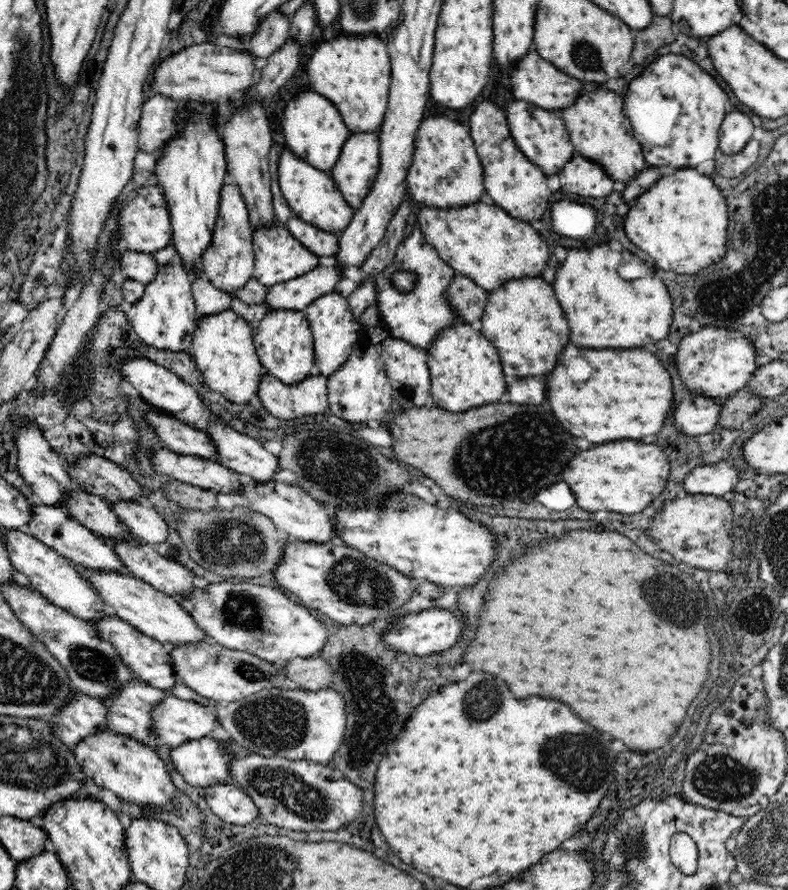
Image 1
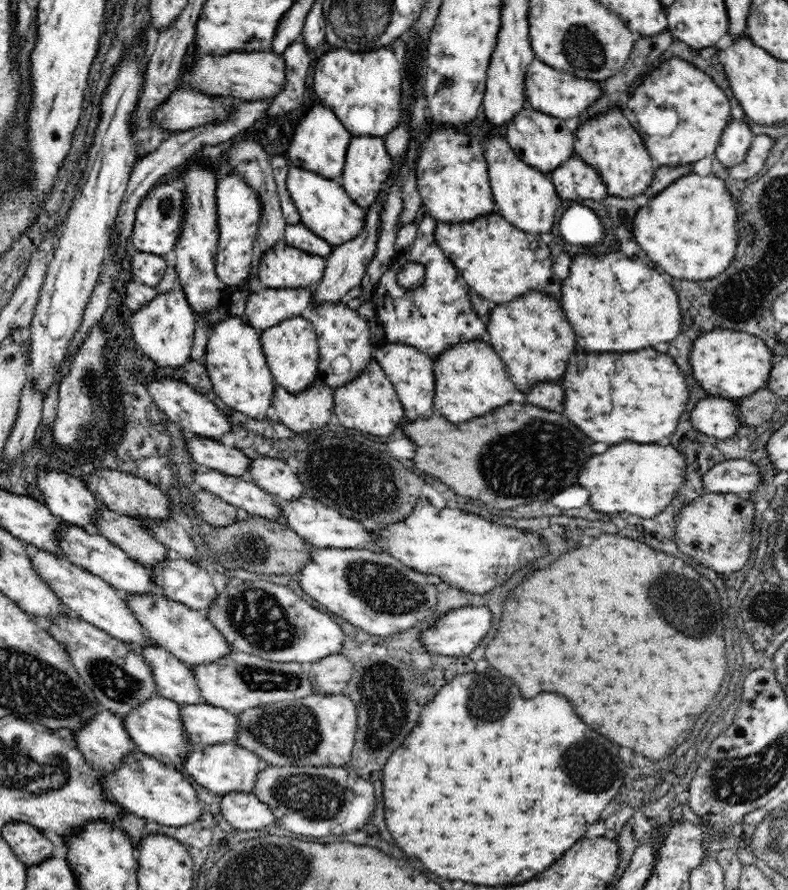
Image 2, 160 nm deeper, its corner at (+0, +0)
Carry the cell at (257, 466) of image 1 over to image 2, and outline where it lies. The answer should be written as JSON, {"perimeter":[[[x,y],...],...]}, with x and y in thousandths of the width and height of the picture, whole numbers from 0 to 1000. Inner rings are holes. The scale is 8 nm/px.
{"perimeter":[[[348,510],[343,513],[330,512],[317,516],[313,538],[343,554],[354,563],[378,562],[388,553],[378,534],[358,516]]]}

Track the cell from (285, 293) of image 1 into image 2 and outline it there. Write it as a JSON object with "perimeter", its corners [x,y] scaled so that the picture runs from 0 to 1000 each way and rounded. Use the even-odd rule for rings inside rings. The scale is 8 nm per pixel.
{"perimeter":[[[338,324],[317,328],[311,358],[324,370],[338,371],[376,354],[387,354],[397,340],[397,324]]]}

